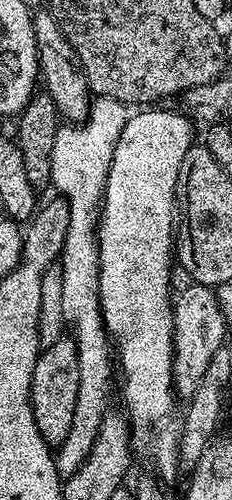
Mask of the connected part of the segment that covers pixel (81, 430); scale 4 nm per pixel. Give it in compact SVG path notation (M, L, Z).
M96 96L88 119L83 121L82 126L57 127L52 151L51 187L60 191L57 193L68 201L70 210L66 242L58 257L58 267L62 274L62 314L78 350L78 403L74 405L74 426L70 426L69 437L55 453L56 469L61 478L73 476L82 462L86 462L98 438L98 430L109 411L108 386L111 376L114 376L114 356L110 351L110 337L104 328L100 305L100 251L96 248L97 209L104 199L104 183L108 177L110 162L114 158L114 146L118 146L118 138L129 115L129 105L114 98Z

